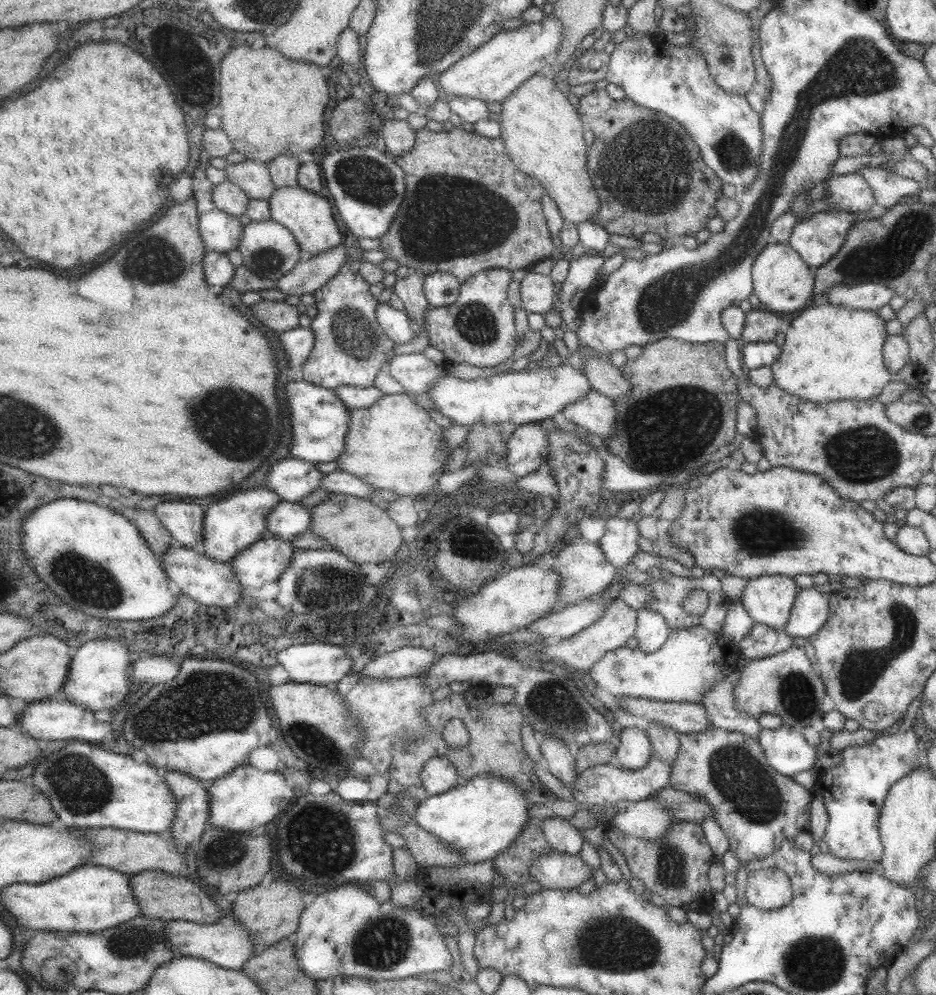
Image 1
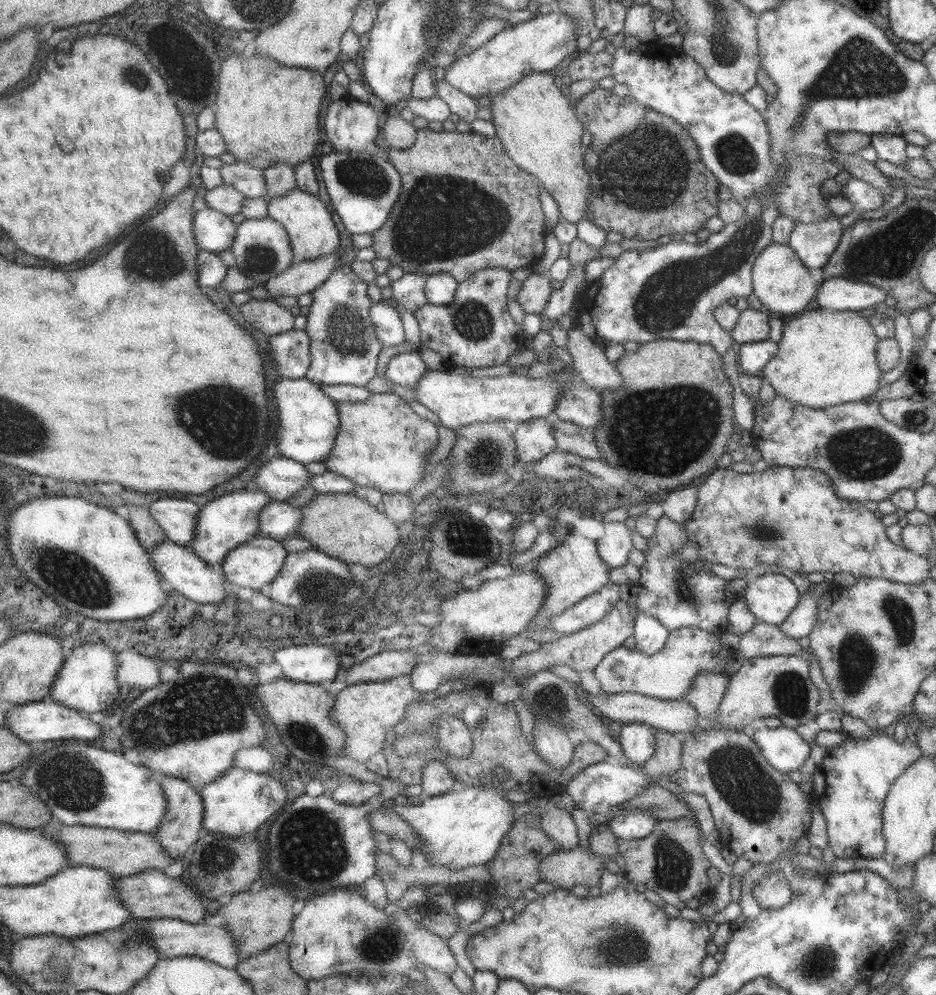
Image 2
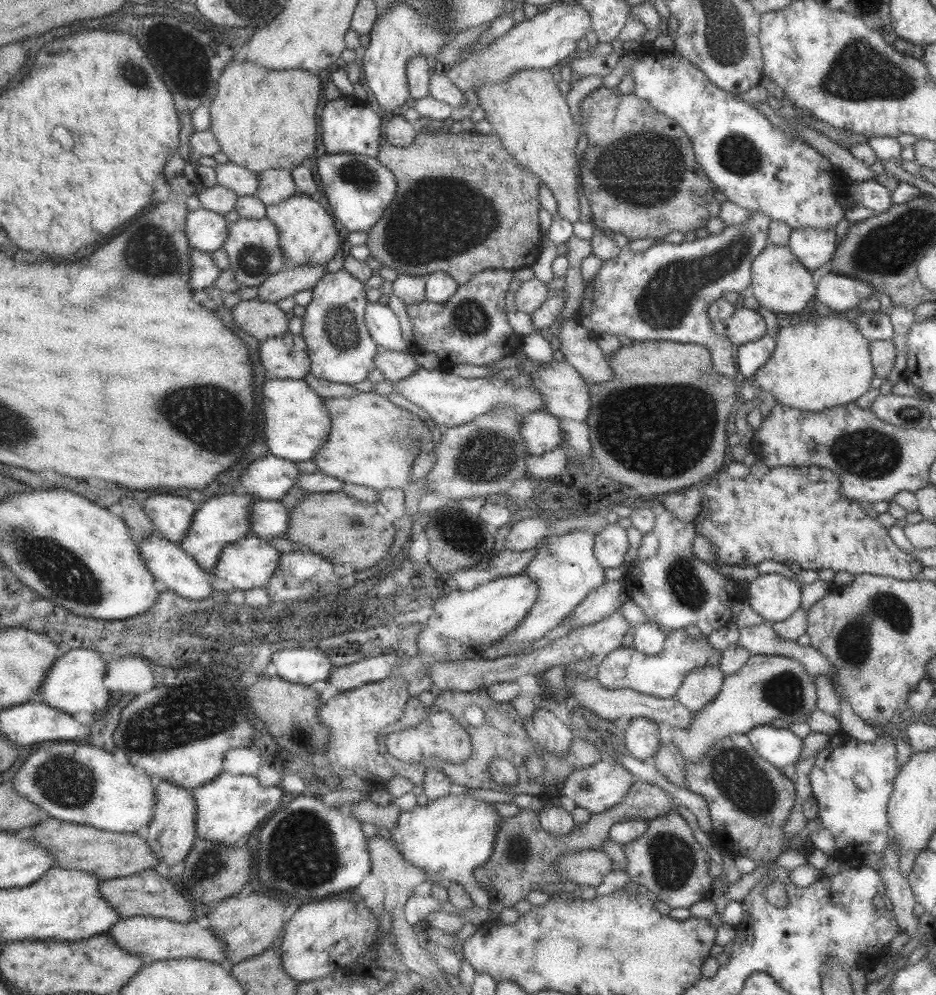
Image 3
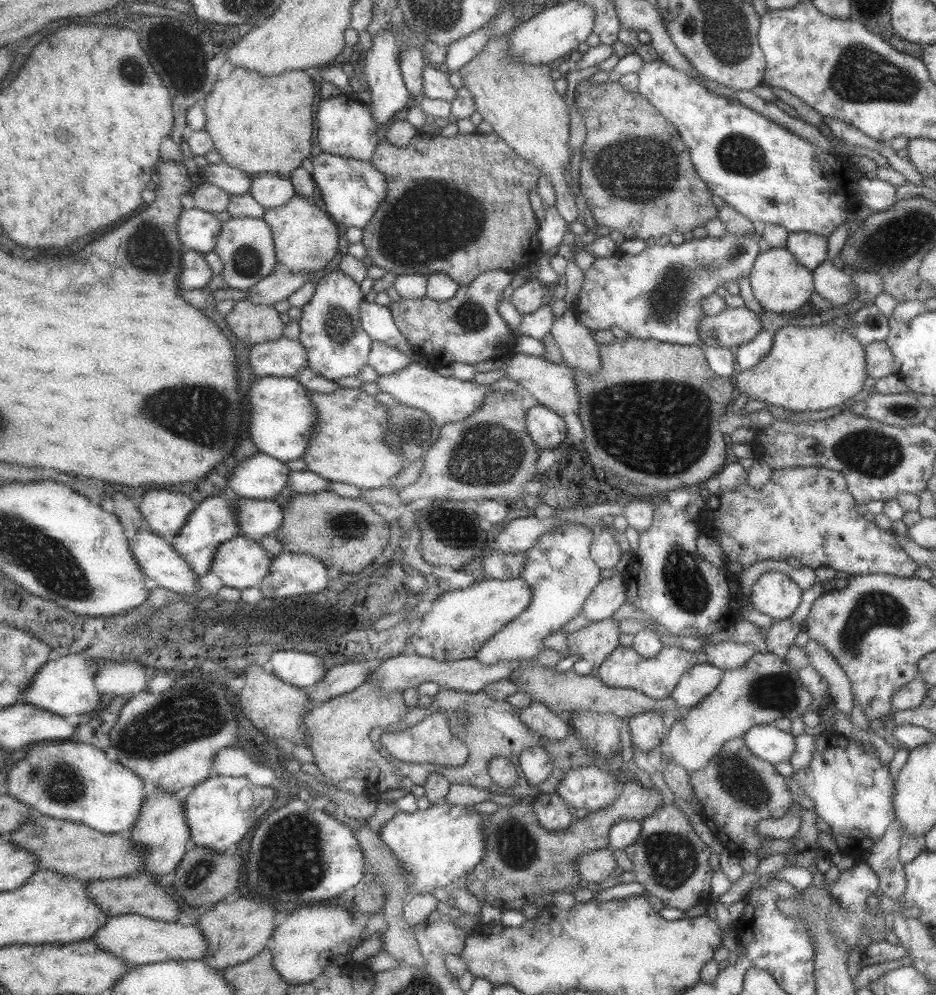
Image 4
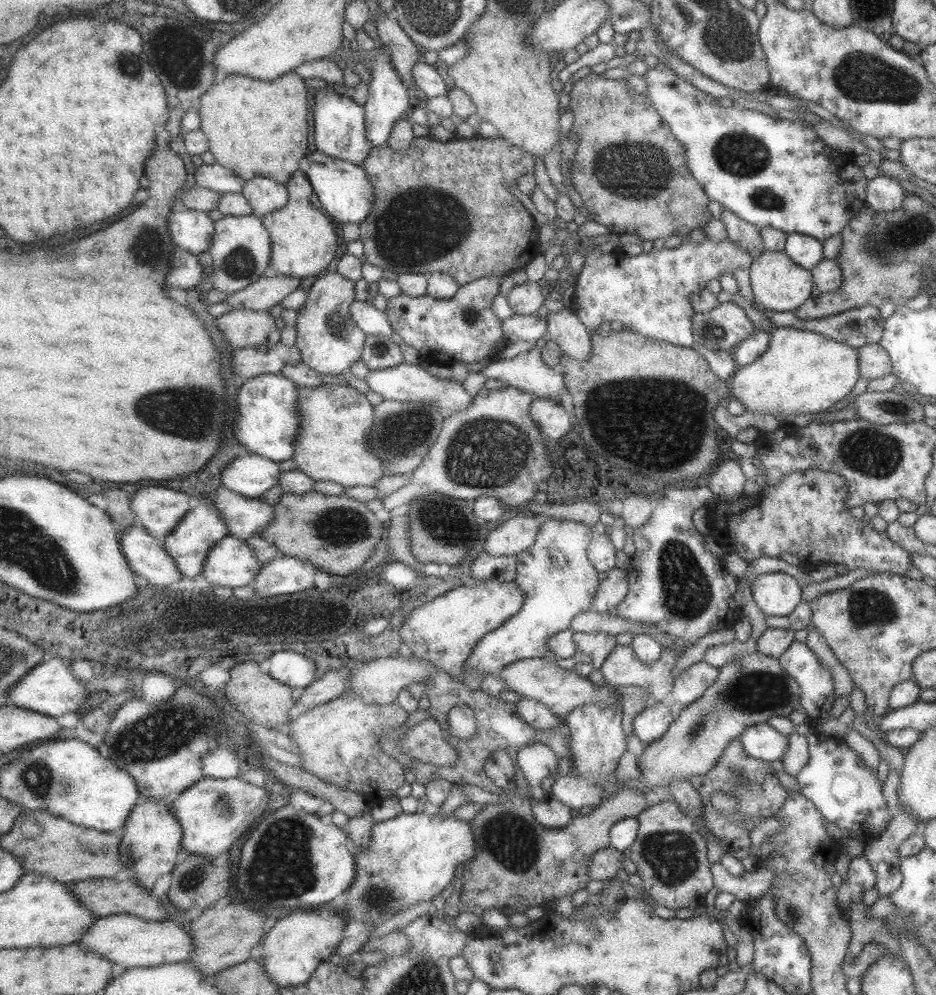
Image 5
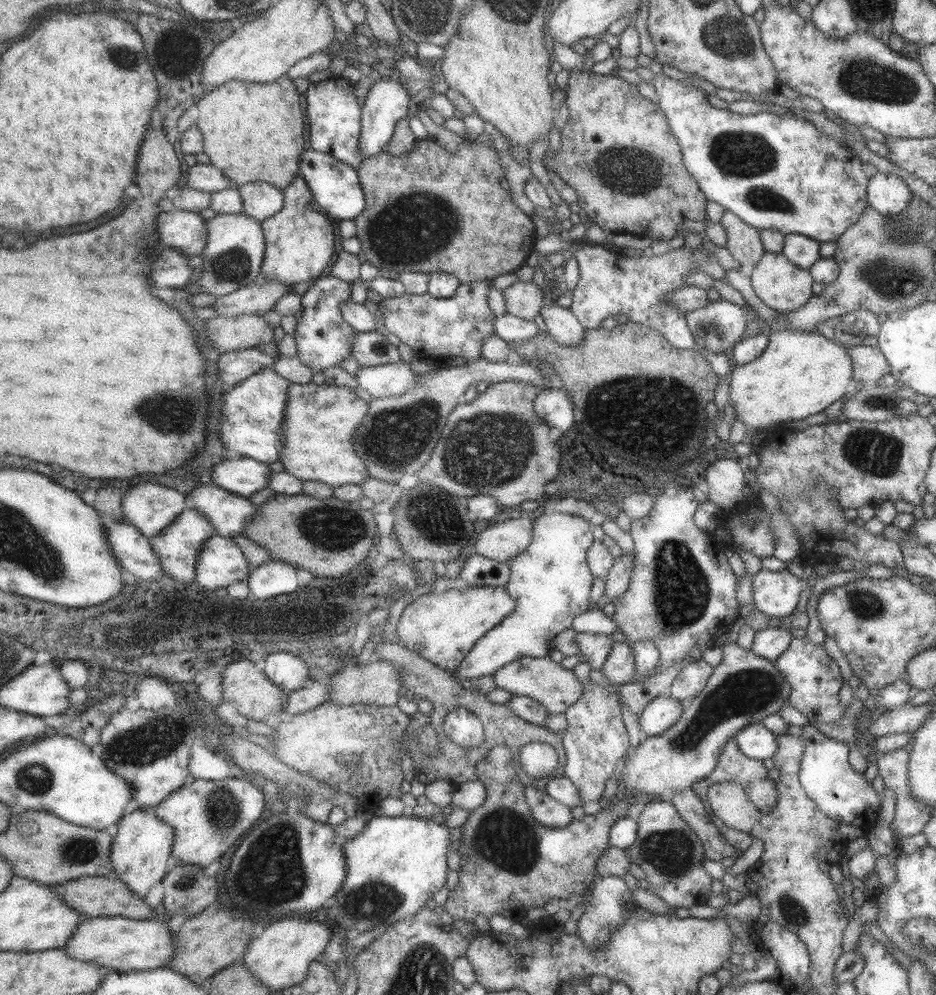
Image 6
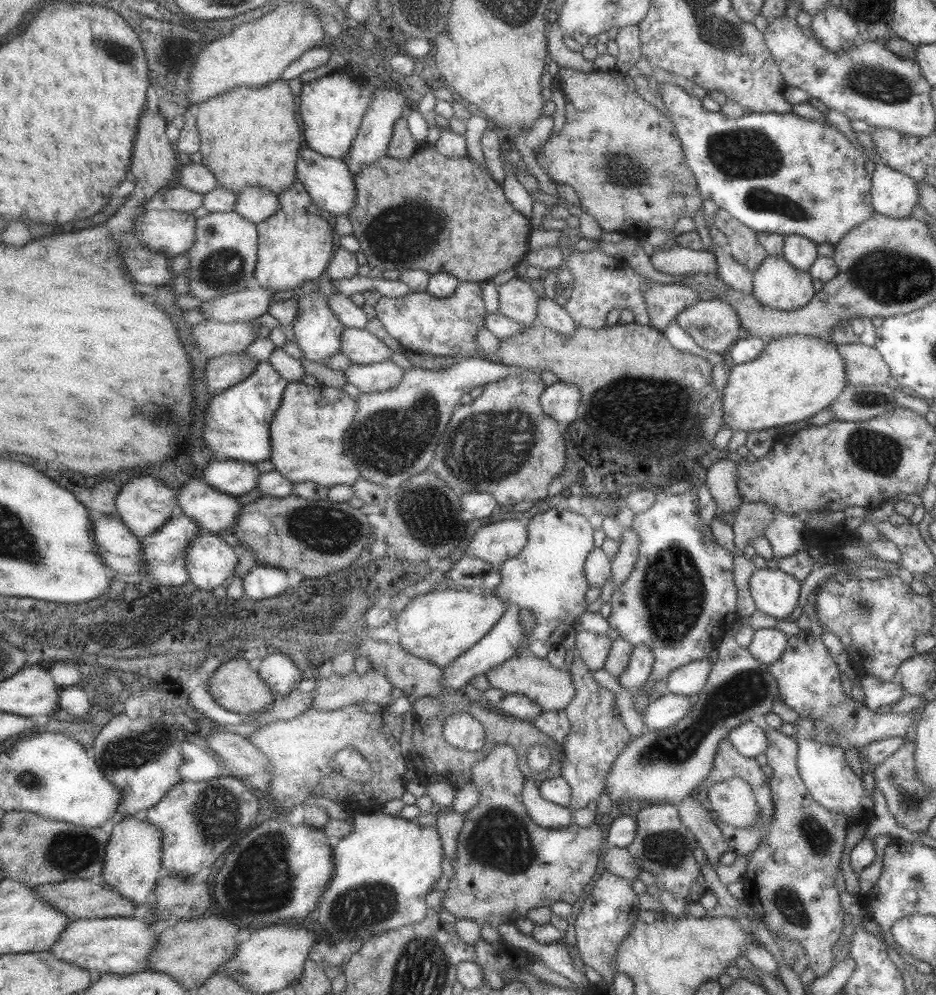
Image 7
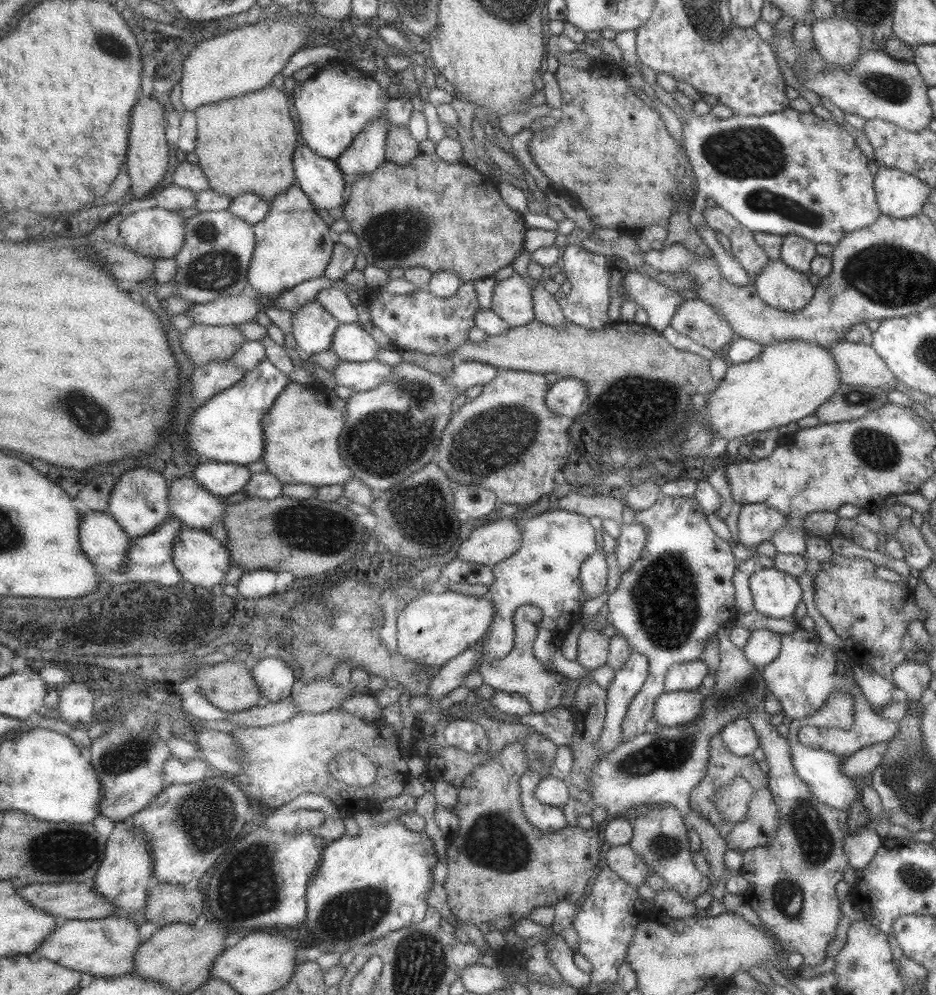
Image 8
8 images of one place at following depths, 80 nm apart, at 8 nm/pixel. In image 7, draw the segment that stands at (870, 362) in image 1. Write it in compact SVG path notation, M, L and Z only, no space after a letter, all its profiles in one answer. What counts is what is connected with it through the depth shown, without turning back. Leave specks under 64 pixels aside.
M786 334L770 339L757 358L736 364L728 370L727 384L721 394L723 401L721 426L727 427L731 432L741 430L747 433L805 421L835 400L839 392L848 385L845 375L842 358L836 351L835 343L831 341L798 334Z

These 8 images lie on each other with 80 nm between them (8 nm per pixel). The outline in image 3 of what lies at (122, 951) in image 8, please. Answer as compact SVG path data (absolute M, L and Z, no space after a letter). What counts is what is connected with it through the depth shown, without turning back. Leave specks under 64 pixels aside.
M123 917L106 934L119 943L119 947L129 950L131 954L138 954L145 964L156 960L177 958L199 958L222 964L225 962L223 943L211 933L210 928L200 928L195 921L185 923L175 922L167 918L151 917Z

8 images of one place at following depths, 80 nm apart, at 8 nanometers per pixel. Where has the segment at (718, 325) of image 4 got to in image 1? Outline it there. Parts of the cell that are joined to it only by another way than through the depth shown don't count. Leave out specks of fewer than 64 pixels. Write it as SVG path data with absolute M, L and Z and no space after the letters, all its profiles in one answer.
M760 308L750 309L745 313L738 341L740 343L773 341L775 334L784 331L785 328L785 321L770 311L761 311Z

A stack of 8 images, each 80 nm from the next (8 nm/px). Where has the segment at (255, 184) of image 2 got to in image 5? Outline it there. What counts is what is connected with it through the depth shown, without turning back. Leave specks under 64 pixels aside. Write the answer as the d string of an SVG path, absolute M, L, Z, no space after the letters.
M202 164L194 168L194 186L215 191L219 194L240 192L244 181L237 178L229 169L219 166Z

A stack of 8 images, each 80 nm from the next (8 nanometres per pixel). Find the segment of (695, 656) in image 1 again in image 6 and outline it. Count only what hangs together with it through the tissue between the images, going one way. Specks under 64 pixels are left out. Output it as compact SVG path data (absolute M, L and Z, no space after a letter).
M613 642L610 653L600 668L600 673L609 684L643 682L647 677L640 678L635 673L631 647L627 642Z

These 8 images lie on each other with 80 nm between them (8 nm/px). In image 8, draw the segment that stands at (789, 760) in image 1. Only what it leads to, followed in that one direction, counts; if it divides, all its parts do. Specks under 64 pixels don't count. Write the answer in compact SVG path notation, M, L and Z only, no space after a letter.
M746 717L734 718L721 727L717 735L725 748L735 756L751 755L753 749L759 747L753 727L748 723Z

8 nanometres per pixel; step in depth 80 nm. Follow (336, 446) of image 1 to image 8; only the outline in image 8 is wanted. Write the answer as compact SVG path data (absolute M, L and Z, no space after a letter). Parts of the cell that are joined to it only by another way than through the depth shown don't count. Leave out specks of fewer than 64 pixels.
M260 360L235 386L219 392L194 410L185 426L185 446L189 453L199 463L214 461L246 466L261 458L265 448L261 418L273 406L275 398L288 382L288 376L277 370L271 362Z

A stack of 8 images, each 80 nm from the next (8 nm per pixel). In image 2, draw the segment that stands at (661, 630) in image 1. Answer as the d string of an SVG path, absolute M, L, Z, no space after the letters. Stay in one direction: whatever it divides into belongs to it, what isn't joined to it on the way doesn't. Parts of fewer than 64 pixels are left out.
M637 611L633 624L632 636L637 651L651 656L665 646L670 630L667 630L656 618Z

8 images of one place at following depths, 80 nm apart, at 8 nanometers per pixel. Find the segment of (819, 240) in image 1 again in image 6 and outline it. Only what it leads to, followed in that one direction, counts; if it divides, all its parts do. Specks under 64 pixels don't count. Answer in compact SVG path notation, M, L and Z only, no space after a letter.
M788 234L784 235L783 246L780 253L791 262L791 264L808 270L819 258L819 245L819 242L807 238L807 236Z

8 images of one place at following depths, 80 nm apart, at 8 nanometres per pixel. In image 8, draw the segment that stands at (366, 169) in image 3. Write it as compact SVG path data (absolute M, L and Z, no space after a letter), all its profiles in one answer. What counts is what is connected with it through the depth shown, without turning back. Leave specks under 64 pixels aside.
M295 145L291 153L295 184L315 209L335 208L342 203L344 180L334 160L315 154L308 146Z

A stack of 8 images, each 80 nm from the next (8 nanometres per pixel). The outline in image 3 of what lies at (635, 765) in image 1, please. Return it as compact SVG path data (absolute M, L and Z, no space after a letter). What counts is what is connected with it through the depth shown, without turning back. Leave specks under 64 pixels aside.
M645 717L631 719L623 731L622 740L627 754L637 760L645 761L660 749L657 723L651 719Z

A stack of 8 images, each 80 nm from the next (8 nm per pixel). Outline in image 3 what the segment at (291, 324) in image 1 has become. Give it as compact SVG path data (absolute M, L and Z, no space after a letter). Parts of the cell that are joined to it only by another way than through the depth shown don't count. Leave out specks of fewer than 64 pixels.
M240 300L229 311L233 324L253 336L264 341L288 332L285 313L275 303L259 300Z

